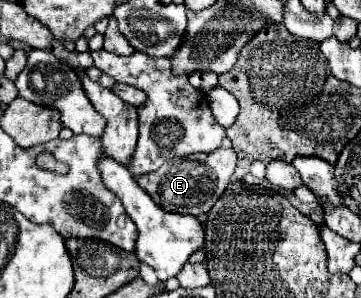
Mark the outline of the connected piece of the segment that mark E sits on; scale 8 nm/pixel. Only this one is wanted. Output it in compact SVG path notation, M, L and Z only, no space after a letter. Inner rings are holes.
M218 148L208 154L172 158L170 162L164 162L156 172L144 174L138 180L138 186L146 190L154 198L154 202L166 212L202 216L216 204L216 198L220 198L226 186L230 184L234 166L236 166L236 152L232 148Z

